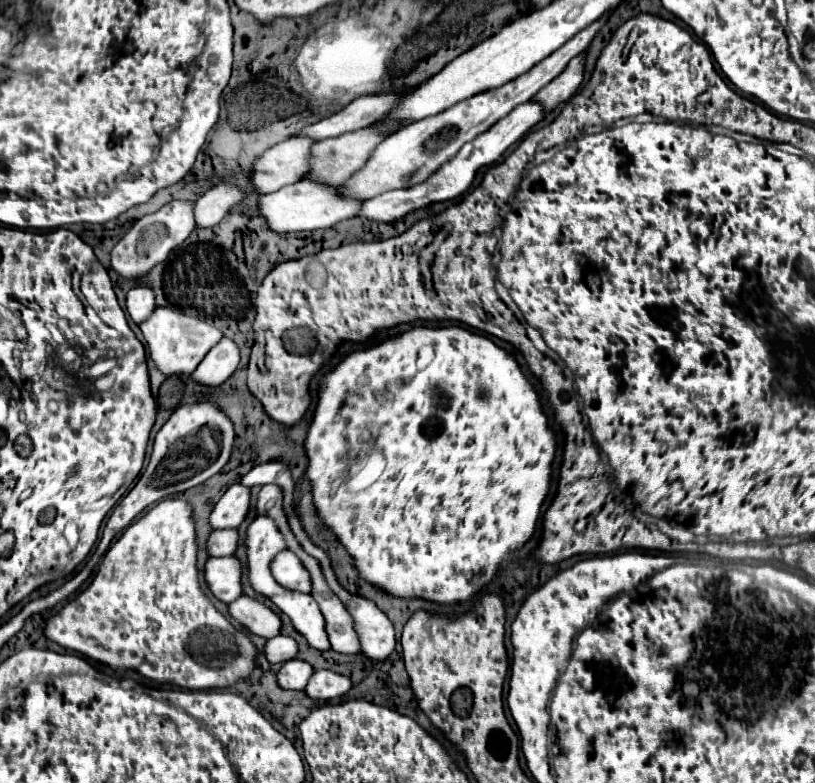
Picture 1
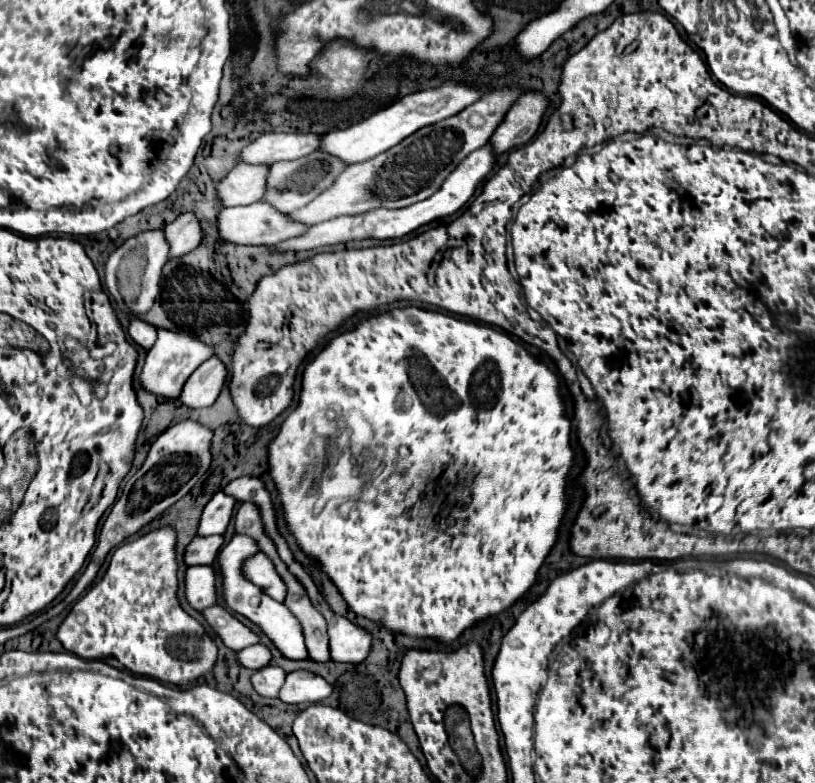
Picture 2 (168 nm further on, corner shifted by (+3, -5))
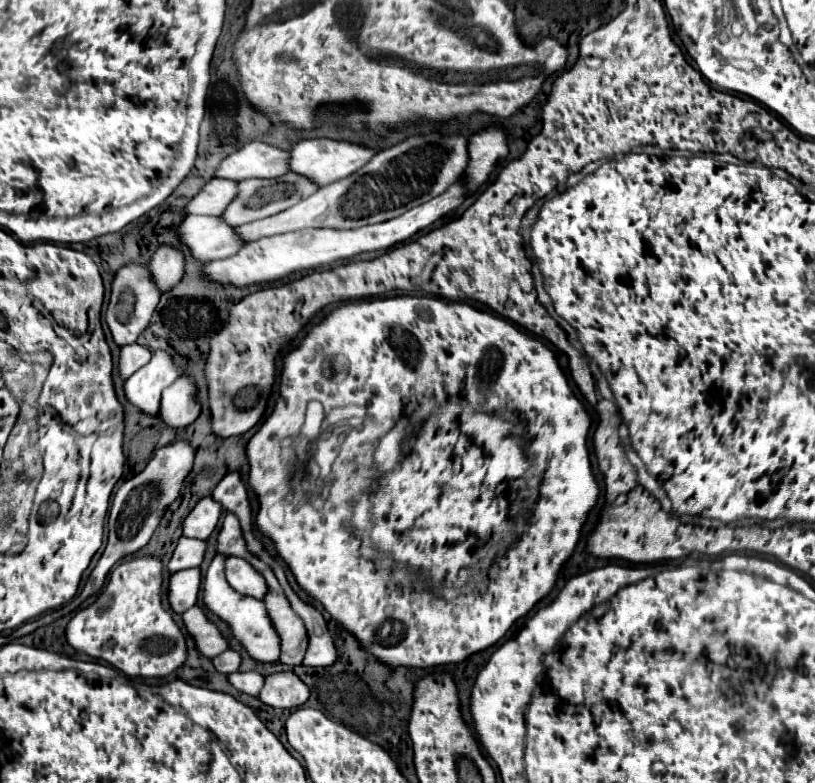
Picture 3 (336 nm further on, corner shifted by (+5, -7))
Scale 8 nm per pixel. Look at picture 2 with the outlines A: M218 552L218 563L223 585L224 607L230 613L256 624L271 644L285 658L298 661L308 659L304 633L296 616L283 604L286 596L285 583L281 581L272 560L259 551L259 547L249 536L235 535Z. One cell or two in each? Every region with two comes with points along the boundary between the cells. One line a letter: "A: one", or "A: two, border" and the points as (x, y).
A: two, border (258, 551), (249, 555), (243, 561), (240, 571), (250, 582), (282, 603)

